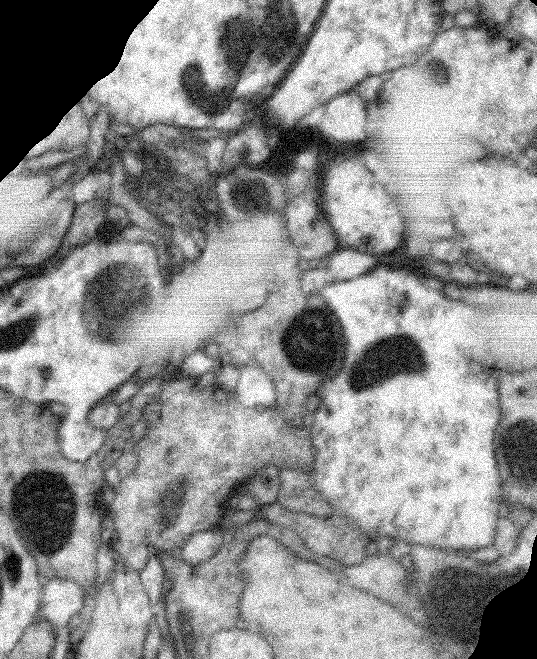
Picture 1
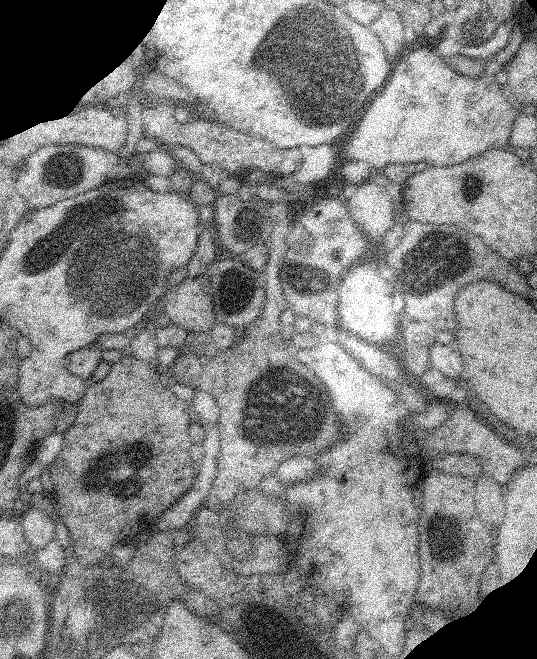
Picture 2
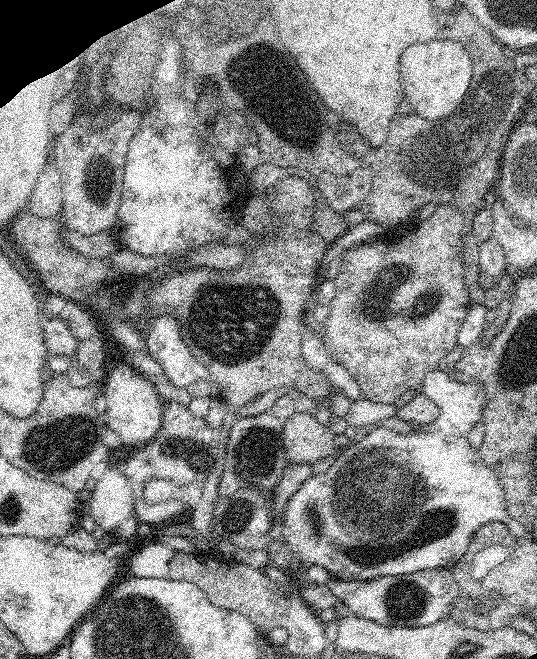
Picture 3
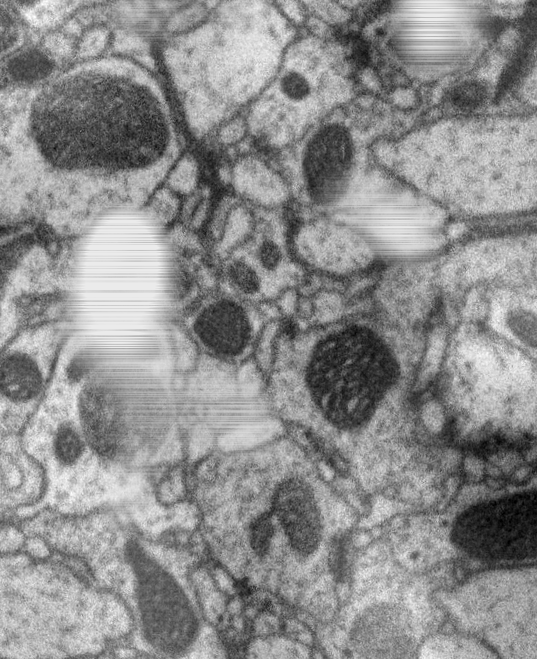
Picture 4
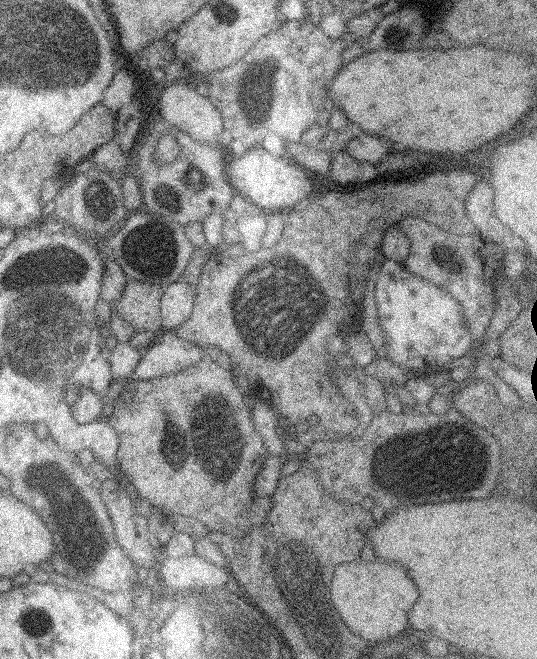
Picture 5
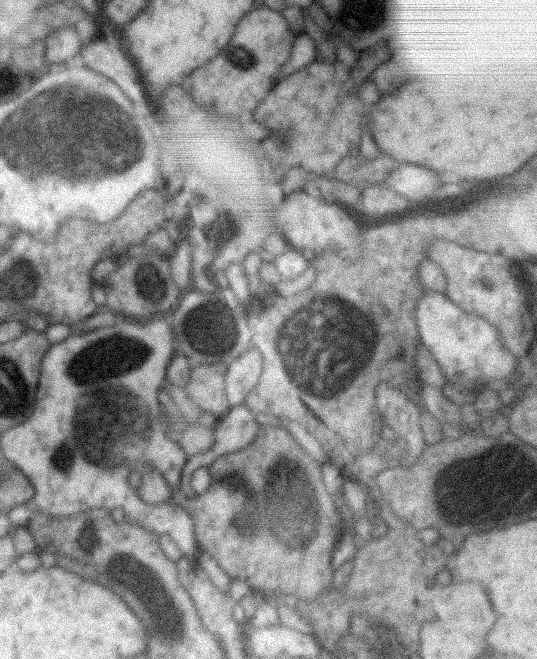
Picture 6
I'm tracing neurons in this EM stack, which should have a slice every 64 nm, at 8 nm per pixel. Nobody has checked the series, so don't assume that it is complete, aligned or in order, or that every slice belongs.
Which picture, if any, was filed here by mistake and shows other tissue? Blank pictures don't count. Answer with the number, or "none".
none

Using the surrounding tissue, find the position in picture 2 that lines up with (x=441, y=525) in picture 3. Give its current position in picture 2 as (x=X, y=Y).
(x=43, y=247)

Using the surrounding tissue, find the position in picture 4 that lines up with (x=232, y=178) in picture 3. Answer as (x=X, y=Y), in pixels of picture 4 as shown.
(x=472, y=446)

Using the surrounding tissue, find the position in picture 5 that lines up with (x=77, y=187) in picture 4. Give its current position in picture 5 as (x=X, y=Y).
(x=7, y=107)

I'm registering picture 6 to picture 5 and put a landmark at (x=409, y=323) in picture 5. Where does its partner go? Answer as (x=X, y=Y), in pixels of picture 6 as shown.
(x=458, y=348)

